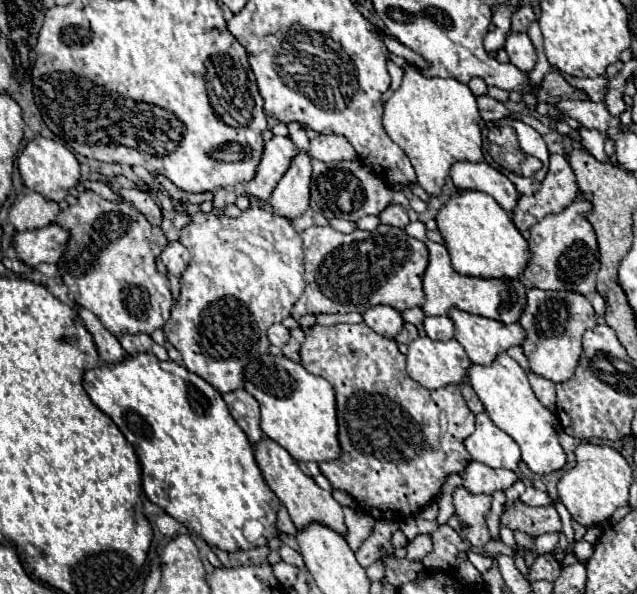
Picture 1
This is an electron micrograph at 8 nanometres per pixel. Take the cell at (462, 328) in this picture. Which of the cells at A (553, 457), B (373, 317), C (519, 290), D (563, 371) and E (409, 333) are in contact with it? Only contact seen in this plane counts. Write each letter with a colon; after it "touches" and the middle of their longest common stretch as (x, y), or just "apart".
A: touches (492, 361)
B: apart
C: touches (481, 315)
D: touches (523, 331)
E: apart

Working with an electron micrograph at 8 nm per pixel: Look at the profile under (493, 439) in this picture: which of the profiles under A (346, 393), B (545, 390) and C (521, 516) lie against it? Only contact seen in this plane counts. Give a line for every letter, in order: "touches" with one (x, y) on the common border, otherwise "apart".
A: touches (468, 437)
B: apart
C: apart

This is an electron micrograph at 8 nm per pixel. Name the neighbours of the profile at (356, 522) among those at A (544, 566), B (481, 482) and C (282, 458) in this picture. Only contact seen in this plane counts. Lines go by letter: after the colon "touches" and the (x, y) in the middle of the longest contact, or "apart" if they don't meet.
A: apart
B: apart
C: touches (345, 522)

